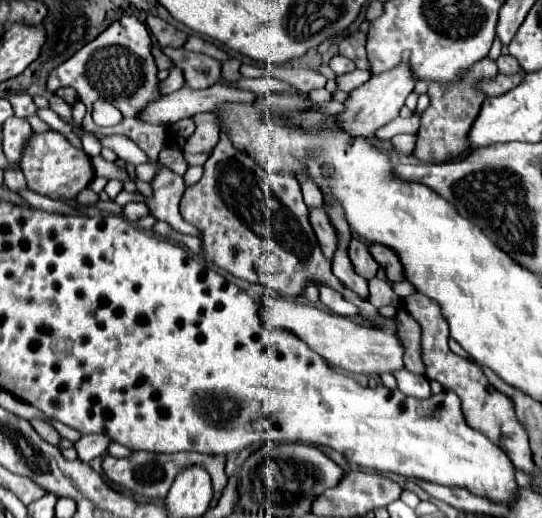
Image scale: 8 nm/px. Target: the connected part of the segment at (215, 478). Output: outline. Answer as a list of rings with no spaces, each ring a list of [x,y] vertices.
[[[133,452],[131,456],[127,458],[113,458],[113,456],[105,456],[103,460],[103,472],[105,476],[133,492],[133,494],[139,494],[139,496],[145,496],[149,500],[161,500],[167,496],[175,476],[189,468],[189,466],[201,466],[203,470],[209,472],[211,476],[211,482],[213,482],[213,488],[215,490],[223,490],[227,486],[227,476],[225,476],[225,456],[209,456],[209,454],[197,454],[197,452],[183,452],[183,454],[153,454],[153,452]]]

